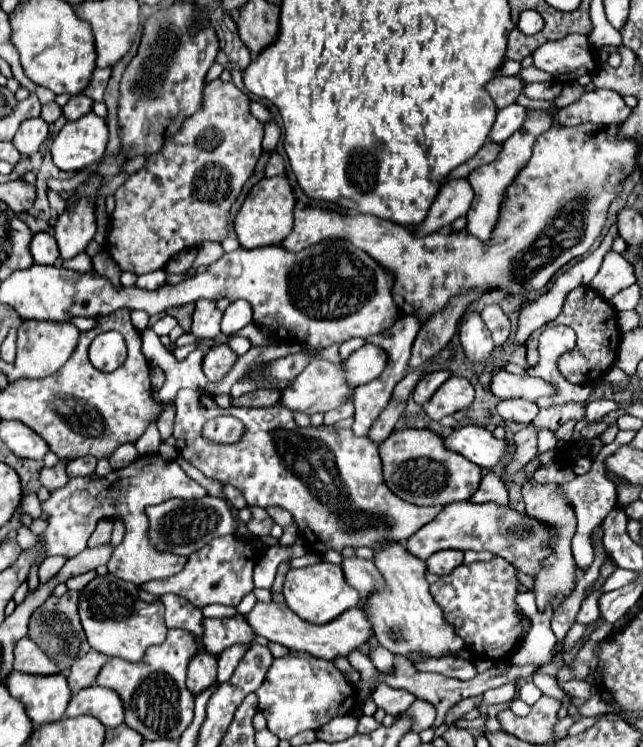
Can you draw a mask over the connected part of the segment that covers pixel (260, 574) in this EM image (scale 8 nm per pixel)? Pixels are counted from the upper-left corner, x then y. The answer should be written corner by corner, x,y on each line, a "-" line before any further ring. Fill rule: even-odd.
297,540
291,546
281,546
281,544
273,546
271,550
265,552
263,558
259,558
257,566
254,567
254,587
270,589
273,578
275,578
275,572
277,572
277,566
285,560
299,558
299,556
305,556
305,554
307,554
307,550
305,550
305,544
301,540

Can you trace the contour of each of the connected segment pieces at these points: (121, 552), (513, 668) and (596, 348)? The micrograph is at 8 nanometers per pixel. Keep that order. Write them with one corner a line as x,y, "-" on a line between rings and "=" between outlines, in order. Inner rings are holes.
159,454
139,456
133,464
113,470
111,474
91,480
91,478
71,478
67,486
61,490
51,492
51,498
41,504
43,512
49,514
49,526
43,532
43,540
47,546
47,556
61,554
65,558
73,558
79,552
87,548
91,532
95,530
97,522
101,518
115,518
121,516
125,522
125,538
115,548
111,560
109,560
109,572
121,580
133,582
137,586
151,582
151,580
163,580
169,576
175,576
183,570
187,558
179,558
173,554
161,554
149,546
147,528
149,522
145,518
145,506
159,504
169,498
201,498
207,490
193,482
191,478
185,478
185,472
181,466
175,466
173,460
165,460
=
395,656
397,660
397,672
395,674
379,674
377,682
385,682
393,688
403,688
411,694
415,694
417,698
423,698
423,700
429,700
435,708
437,708
437,722
435,722
435,728
439,728
443,722
445,722
445,716
449,712
451,706
455,706
457,702
461,702
463,698
469,698
469,696
481,696
483,692
487,692
489,688
497,688
497,686
503,686
511,680
519,680
519,678
529,678
533,672
535,672
535,666
533,664
525,664
525,666
517,666
517,664
509,664
505,670
501,668
491,668
483,674
477,674
475,680
467,680
467,682
461,682
461,680
455,680
455,678
445,678
445,676
439,676
439,674
429,674
429,672
419,672
413,662
409,662
407,658
403,656
=
579,286
573,292
569,292
563,312
547,326
553,326
553,324
571,326
577,332
575,350
569,354
563,354
559,358
561,374
573,384
595,384
599,380
599,376
603,376
615,362
615,350
619,346
619,336
621,336
621,330
617,326
615,308
603,296
593,292
591,288

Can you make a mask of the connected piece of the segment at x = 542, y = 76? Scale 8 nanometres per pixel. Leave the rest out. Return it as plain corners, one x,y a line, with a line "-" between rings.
534,66
522,68
517,74
526,83
530,82
545,82
553,80
553,76
547,72
541,71

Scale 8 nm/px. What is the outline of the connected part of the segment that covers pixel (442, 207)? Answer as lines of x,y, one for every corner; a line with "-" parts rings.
467,178
447,180
441,186
441,192
431,206
431,210
425,218
425,224
415,228
413,232
417,236
425,236
429,232
437,232
439,228
451,226
451,222
455,218
467,214
471,202
473,202
473,188
469,186

